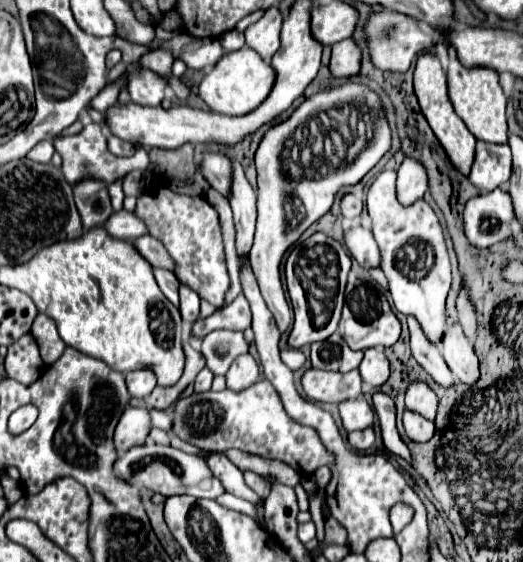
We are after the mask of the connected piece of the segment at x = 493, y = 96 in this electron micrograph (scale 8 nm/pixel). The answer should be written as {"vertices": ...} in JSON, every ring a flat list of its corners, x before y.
{"vertices":[[449,48,447,86,455,114,465,122,465,126,477,140,491,144,507,144,507,120,505,120,507,98,499,86,499,74,495,70,477,70,477,68,467,70,459,64,455,50]]}

